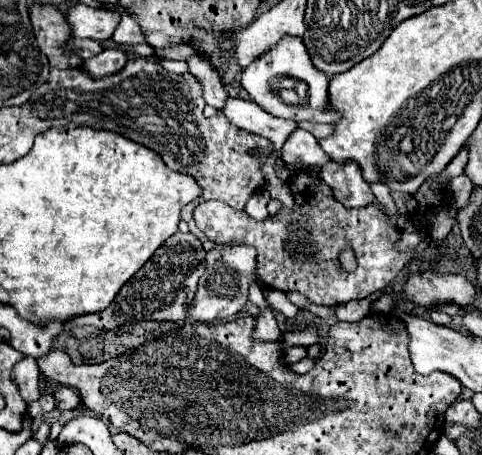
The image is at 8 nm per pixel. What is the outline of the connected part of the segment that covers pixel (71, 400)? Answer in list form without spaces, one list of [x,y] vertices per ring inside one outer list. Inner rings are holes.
[[[58,387],[54,391],[54,401],[56,401],[56,409],[58,411],[66,411],[66,409],[72,409],[80,403],[80,397],[70,389],[70,387]]]

